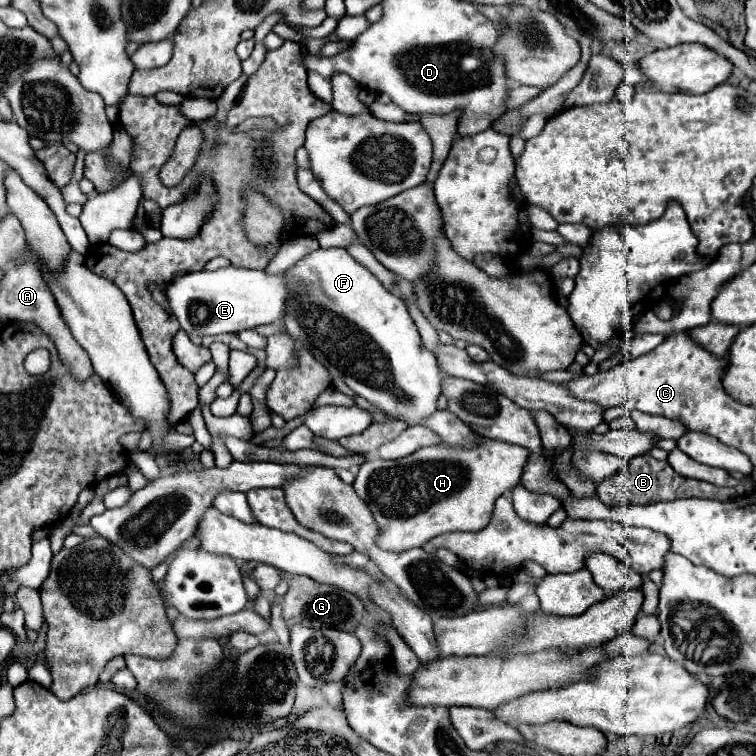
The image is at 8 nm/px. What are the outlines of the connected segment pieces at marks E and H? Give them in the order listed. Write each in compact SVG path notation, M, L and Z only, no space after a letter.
M224 267L218 271L196 271L172 279L166 285L166 297L180 327L190 335L220 335L240 333L258 325L268 325L284 317L284 305L290 289L284 283L284 273L268 275L258 269Z
M482 439L482 443L476 449L458 451L448 449L442 445L436 447L424 447L416 453L396 459L396 461L384 461L384 459L368 459L362 463L354 489L364 503L368 503L374 521L378 523L378 539L376 545L386 551L406 551L414 547L422 547L426 541L442 535L442 533L454 533L454 531L480 531L488 525L492 519L492 505L494 501L508 491L510 487L516 487L520 483L520 477L524 473L524 467L528 463L528 449L518 445L508 445L504 441L492 441Z

